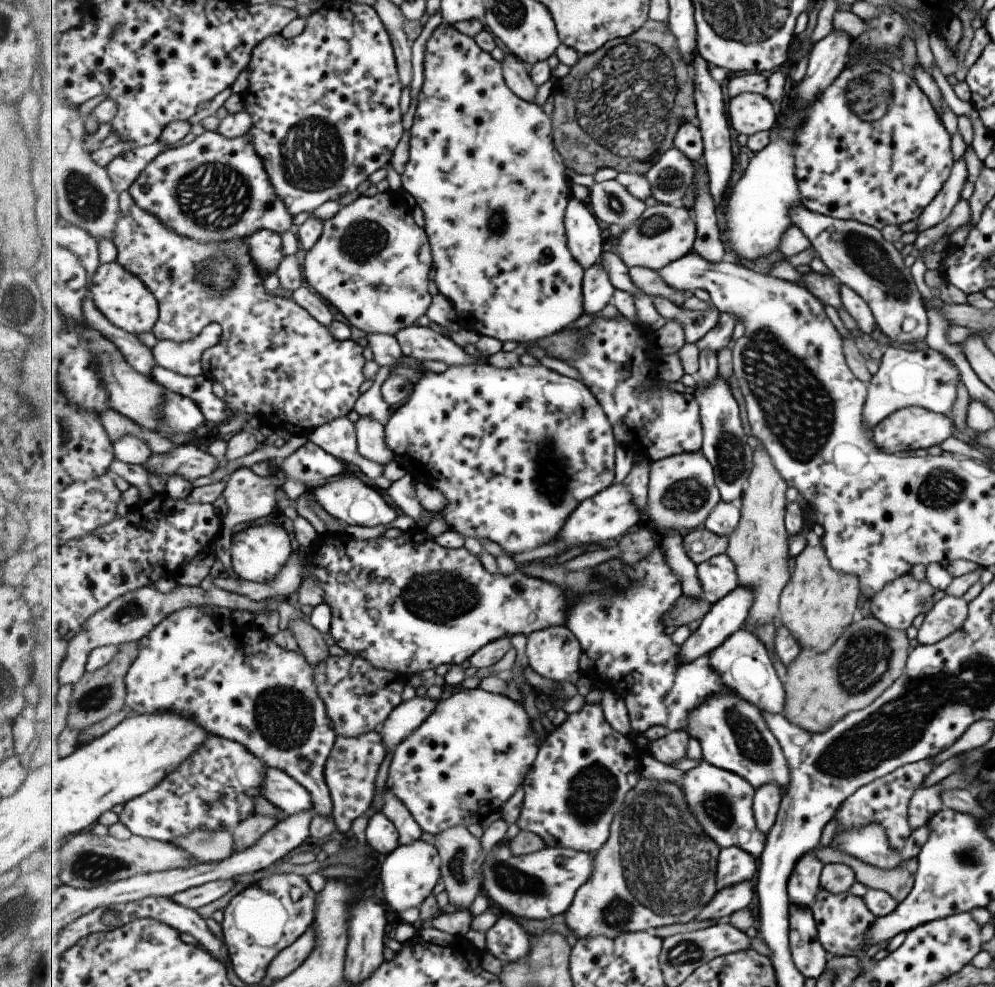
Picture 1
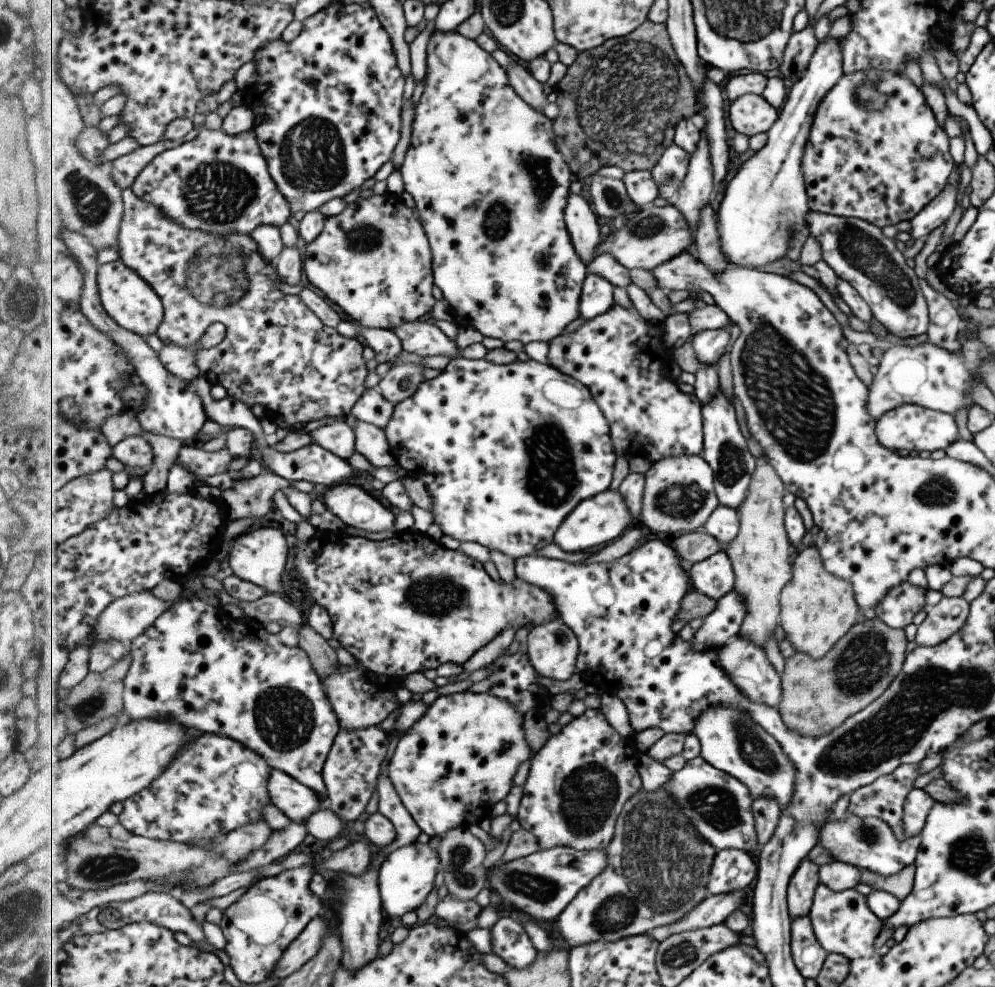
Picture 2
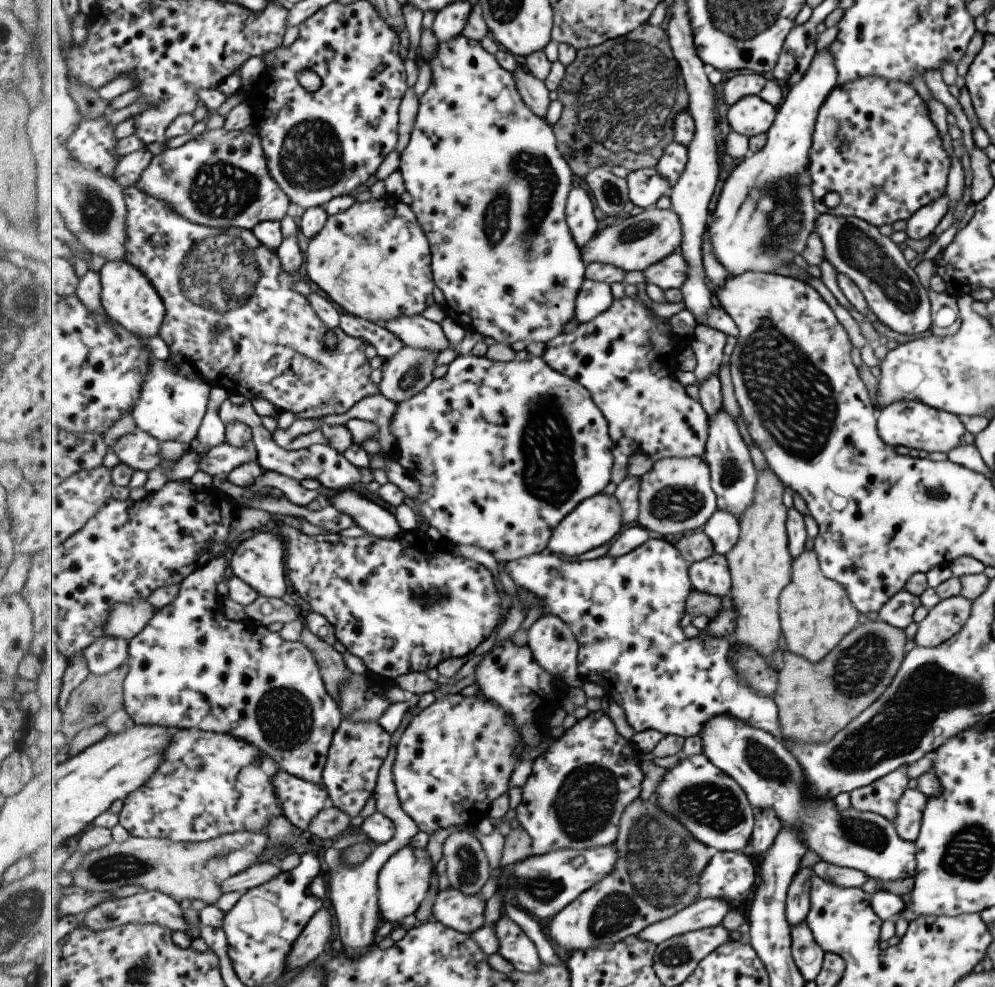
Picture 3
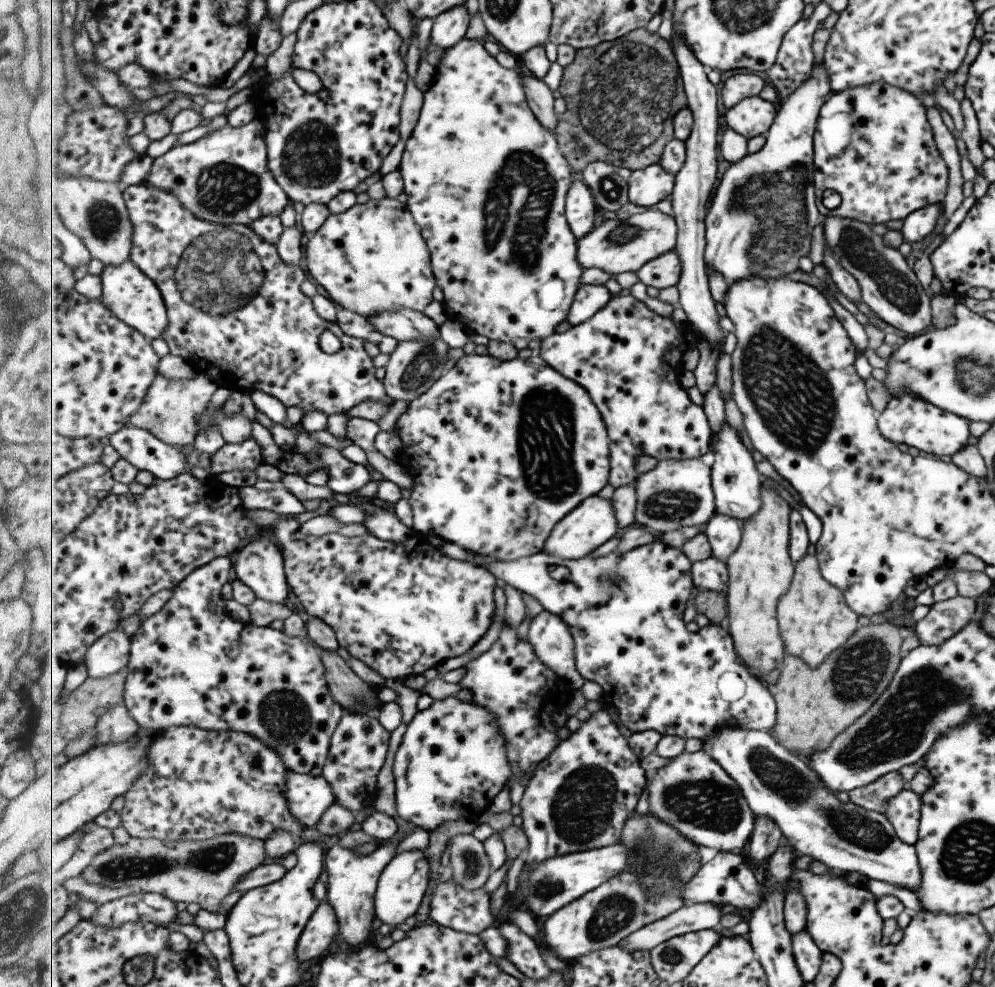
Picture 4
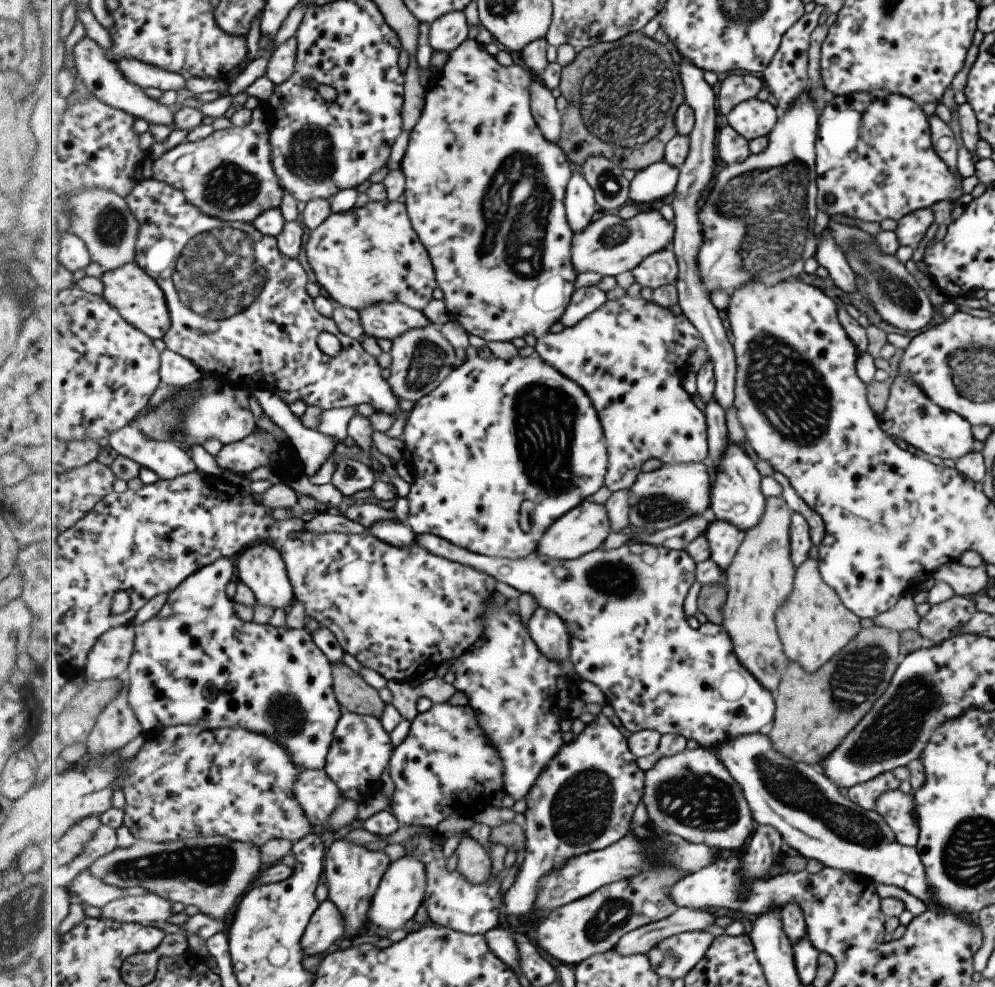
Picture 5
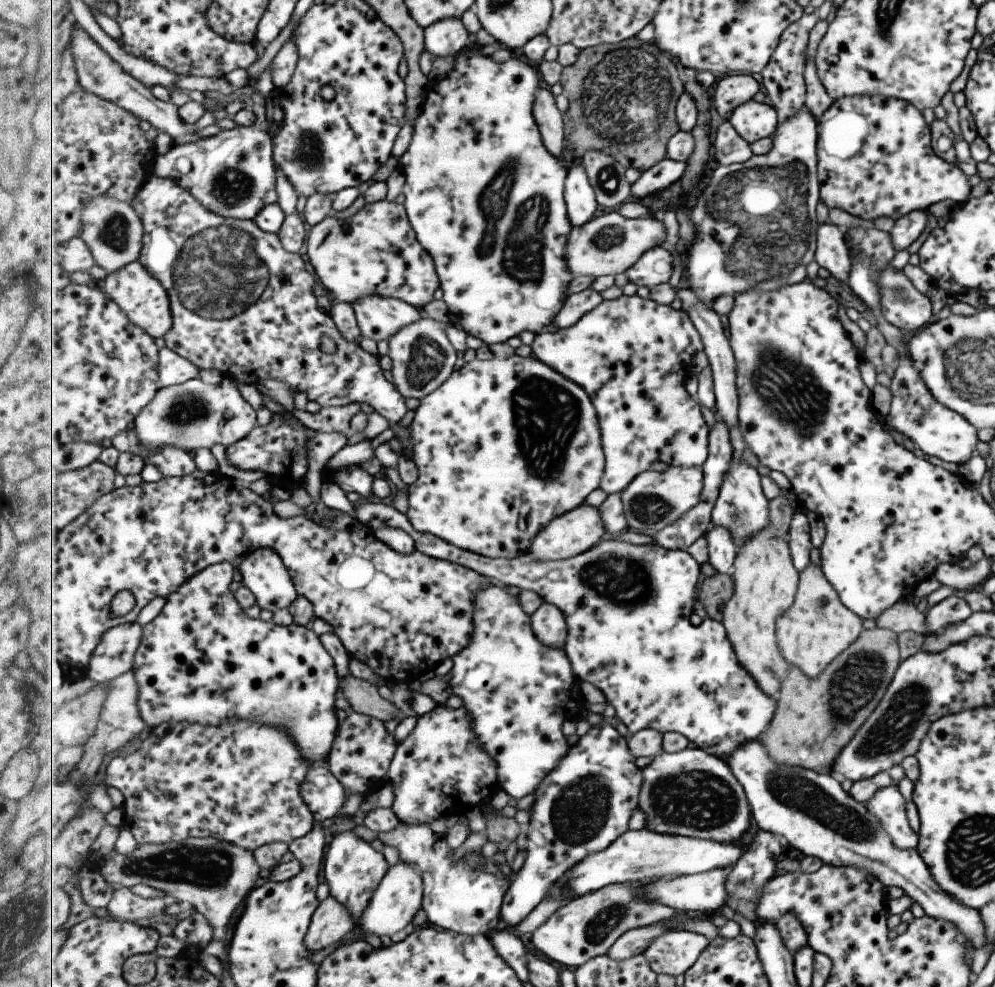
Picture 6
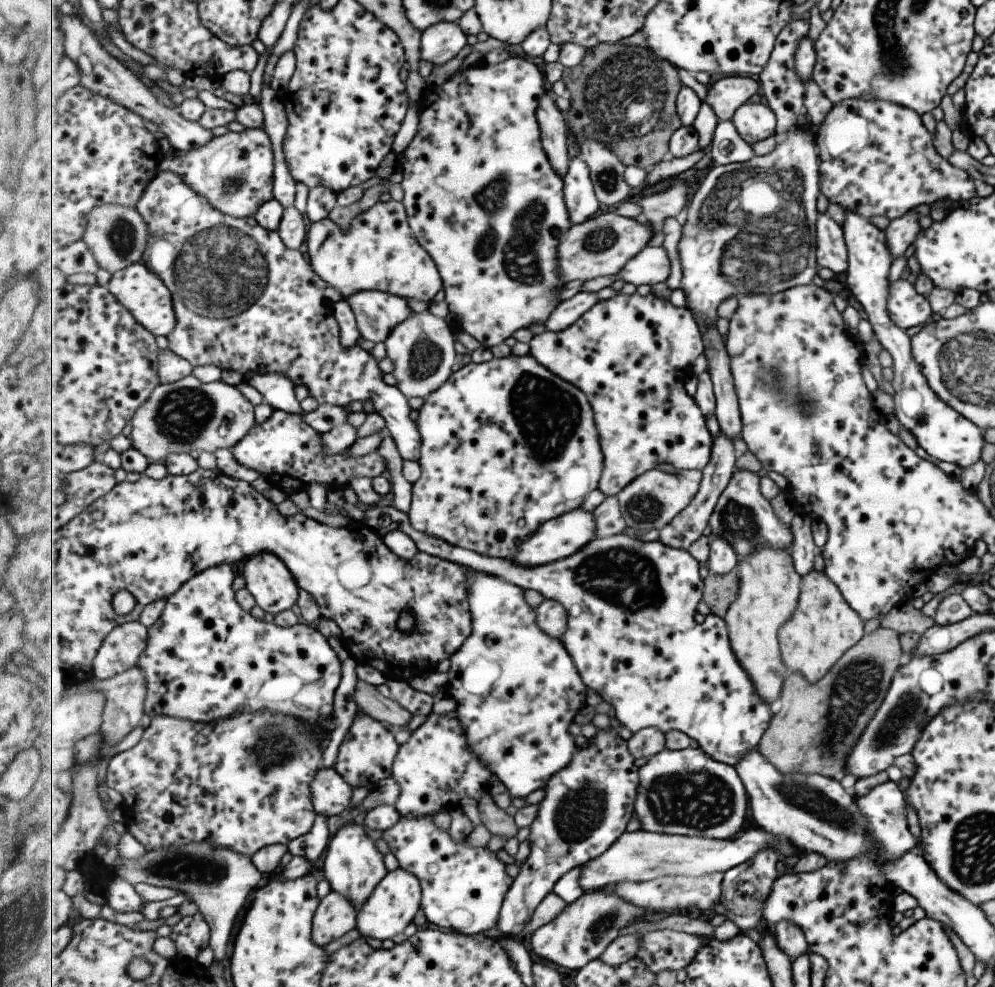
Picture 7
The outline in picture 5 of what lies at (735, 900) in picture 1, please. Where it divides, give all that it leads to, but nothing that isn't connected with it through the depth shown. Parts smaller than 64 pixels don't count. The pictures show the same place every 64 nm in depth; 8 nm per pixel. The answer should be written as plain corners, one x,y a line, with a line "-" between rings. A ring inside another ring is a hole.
679,907
666,919
645,925
626,934
616,946
622,955
648,953
660,942
687,931
705,931
716,926
715,914
706,909

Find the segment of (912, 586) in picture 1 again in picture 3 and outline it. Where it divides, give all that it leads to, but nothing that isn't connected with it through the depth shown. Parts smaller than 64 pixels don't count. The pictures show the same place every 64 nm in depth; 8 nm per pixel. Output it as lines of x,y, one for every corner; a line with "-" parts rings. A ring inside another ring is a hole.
908,590
897,591
885,604
877,611
878,620
892,627
904,629
911,620
911,614
919,606
919,597
911,594

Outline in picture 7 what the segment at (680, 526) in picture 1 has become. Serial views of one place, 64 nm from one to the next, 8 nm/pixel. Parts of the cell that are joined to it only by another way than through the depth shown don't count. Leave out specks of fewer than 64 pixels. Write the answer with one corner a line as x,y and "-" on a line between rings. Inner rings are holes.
653,469
638,476
617,495
628,526
641,532
665,528
697,496
702,478
703,471
697,469
677,470
673,473

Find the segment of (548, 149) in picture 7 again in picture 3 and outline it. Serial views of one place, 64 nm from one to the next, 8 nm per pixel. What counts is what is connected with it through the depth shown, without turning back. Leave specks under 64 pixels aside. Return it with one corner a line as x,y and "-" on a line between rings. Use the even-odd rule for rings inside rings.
520,62
513,70
516,85
518,86
524,101
530,109
533,109
540,117
547,116
547,108
551,104
551,92
542,80
539,80

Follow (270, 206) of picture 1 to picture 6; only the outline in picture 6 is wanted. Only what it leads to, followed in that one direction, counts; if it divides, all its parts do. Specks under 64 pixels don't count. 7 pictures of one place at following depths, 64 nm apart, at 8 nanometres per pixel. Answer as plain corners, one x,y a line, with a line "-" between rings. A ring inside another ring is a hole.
253,94
251,106
256,116
253,126
235,127
230,130
222,130
216,135
206,139
187,144
175,144
166,154
160,155
156,160
153,174
164,179
173,179
177,184
187,189
205,207
211,209
225,218
239,220
254,220
254,218
269,205
274,205
279,200
277,192
278,166
276,165
276,154
273,134
268,123
267,98

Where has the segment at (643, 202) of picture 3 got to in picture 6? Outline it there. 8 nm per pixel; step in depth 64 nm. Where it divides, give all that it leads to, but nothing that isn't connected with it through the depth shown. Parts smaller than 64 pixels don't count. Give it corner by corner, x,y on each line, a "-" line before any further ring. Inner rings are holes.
663,159
650,169
643,171
639,180
632,184
632,199
642,200
650,196
654,198
657,192
663,192
677,185
685,174
688,162
677,162

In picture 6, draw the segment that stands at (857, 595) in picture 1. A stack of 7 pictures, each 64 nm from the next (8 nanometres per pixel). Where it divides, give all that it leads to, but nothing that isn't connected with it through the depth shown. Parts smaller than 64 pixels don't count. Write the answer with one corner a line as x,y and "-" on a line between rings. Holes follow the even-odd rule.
809,562
800,572
800,584
795,603
793,603
791,610
785,611
784,615
780,616
776,629
783,656
790,662
791,666
797,665
806,675
814,677
819,675
835,656
843,652
851,642
860,636
860,632
865,630
865,620
845,606
839,599
836,589
828,583
821,568

